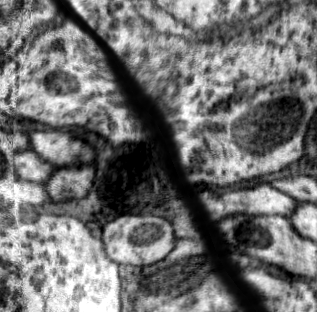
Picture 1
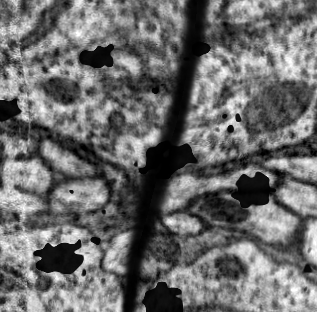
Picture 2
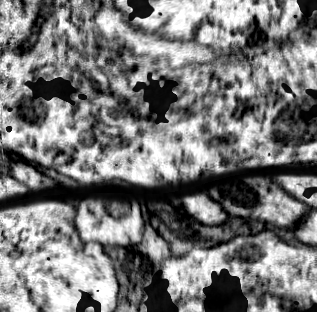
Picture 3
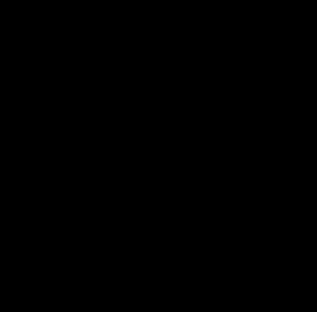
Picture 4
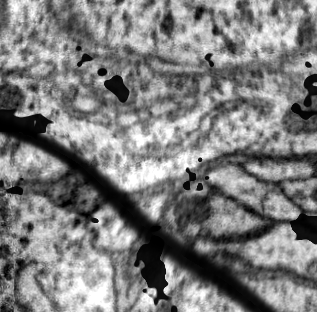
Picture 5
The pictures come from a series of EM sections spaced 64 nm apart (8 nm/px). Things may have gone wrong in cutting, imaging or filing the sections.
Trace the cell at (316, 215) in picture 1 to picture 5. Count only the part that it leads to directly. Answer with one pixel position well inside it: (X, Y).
(267, 199)

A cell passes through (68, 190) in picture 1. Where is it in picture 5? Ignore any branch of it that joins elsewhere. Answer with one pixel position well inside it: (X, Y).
(34, 159)

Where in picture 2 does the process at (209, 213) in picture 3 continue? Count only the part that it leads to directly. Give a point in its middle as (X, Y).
(183, 223)

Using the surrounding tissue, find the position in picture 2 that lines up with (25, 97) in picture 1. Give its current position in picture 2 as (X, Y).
(35, 104)

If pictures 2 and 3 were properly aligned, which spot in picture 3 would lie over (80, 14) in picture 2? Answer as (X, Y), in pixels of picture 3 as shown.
(66, 30)

